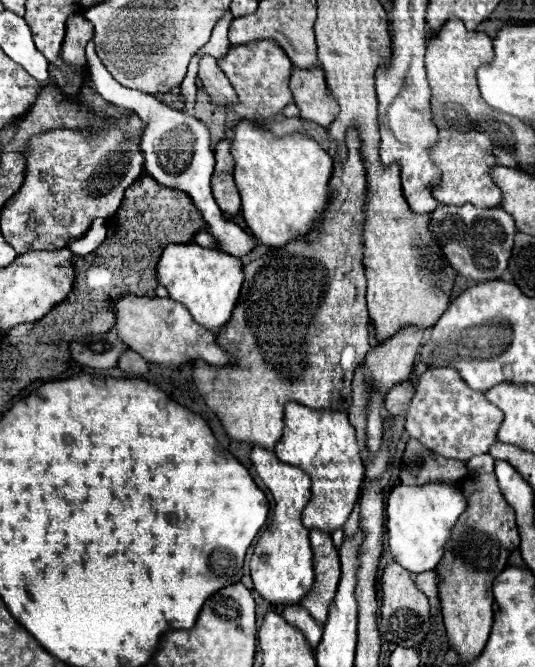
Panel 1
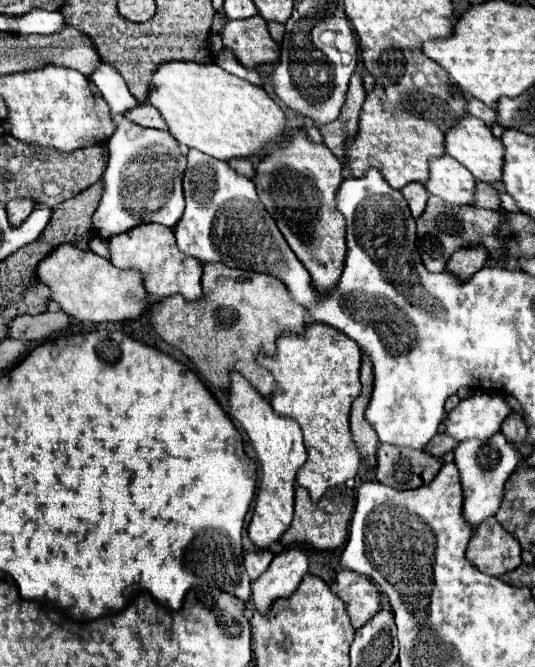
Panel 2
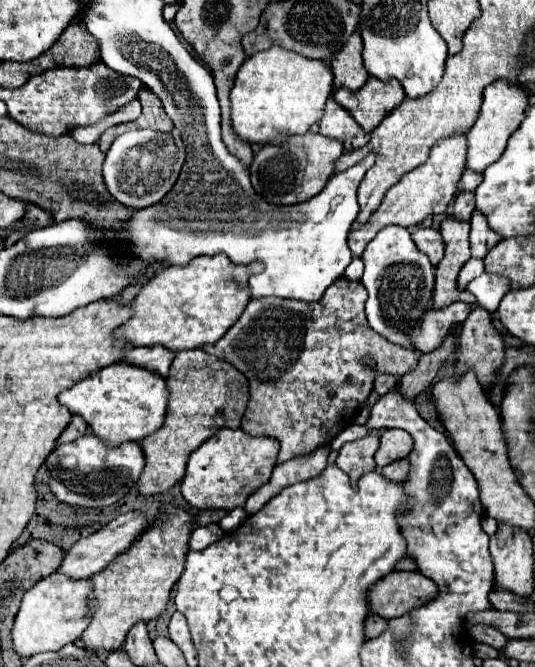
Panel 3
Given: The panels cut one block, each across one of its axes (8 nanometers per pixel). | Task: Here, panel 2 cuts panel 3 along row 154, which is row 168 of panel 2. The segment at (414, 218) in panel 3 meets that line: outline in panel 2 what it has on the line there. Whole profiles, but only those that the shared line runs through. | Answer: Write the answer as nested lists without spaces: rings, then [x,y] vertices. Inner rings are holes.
[[[444,154],[440,158],[430,158],[428,164],[430,176],[424,186],[432,196],[438,196],[452,206],[472,204],[476,182],[460,162]]]

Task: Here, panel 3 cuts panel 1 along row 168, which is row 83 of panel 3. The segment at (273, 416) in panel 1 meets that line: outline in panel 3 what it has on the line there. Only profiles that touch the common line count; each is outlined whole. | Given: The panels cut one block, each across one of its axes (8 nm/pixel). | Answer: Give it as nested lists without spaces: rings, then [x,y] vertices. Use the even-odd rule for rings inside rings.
[[[354,32],[344,48],[332,60],[334,72],[334,88],[358,90],[368,80],[368,72],[362,64],[362,38],[360,32]]]

